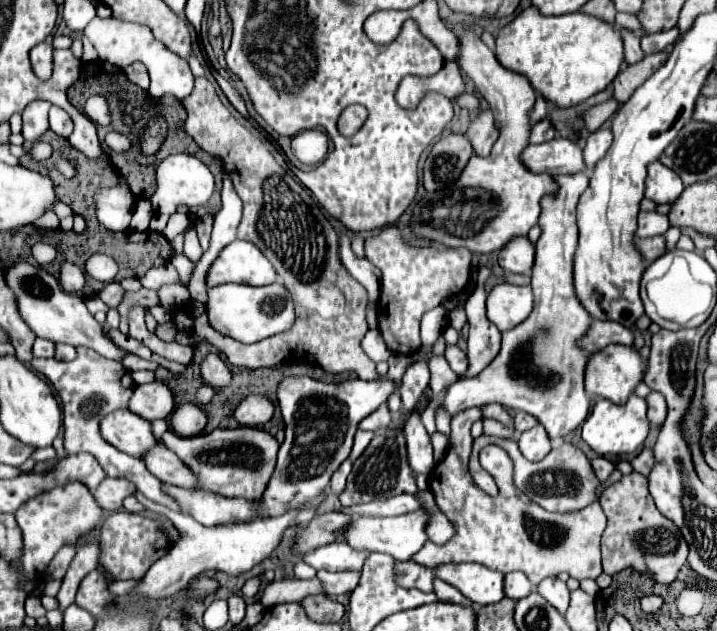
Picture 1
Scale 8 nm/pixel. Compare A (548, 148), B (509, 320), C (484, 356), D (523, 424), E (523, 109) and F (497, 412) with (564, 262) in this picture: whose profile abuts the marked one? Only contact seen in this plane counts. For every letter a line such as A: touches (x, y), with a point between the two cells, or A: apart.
A: touches (569, 173)
B: touches (527, 315)
C: touches (488, 364)
D: touches (527, 413)
E: touches (544, 196)
F: touches (499, 404)

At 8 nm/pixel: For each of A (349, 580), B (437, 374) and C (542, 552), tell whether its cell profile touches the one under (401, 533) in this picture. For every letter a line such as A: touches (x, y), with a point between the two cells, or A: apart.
A: apart
B: apart
C: touches (419, 549)

